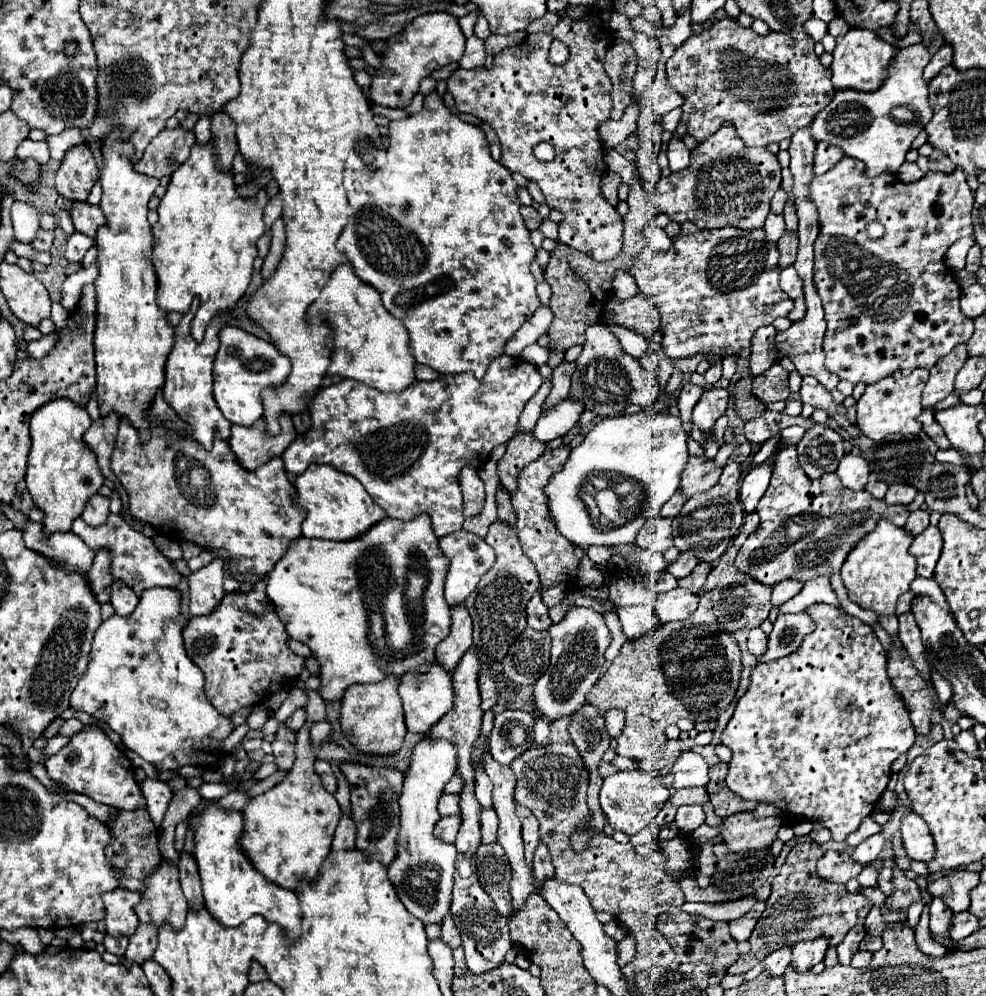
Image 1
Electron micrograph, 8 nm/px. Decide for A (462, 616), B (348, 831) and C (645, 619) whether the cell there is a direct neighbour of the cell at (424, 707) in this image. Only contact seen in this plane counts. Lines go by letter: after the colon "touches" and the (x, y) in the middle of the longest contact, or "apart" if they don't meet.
A: touches (443, 665)
B: apart
C: apart

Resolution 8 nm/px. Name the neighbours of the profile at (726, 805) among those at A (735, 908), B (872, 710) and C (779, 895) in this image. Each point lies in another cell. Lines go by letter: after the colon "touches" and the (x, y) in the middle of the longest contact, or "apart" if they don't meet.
A: apart
B: touches (733, 791)
C: apart

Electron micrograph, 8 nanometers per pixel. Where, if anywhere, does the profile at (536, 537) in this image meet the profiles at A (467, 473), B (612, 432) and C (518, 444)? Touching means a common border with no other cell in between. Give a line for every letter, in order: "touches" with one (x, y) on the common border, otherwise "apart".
A: apart
B: touches (546, 503)
C: touches (523, 468)

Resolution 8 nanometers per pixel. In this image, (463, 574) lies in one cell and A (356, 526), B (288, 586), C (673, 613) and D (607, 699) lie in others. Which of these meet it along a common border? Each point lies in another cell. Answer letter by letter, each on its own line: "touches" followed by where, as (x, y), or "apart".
A: apart
B: touches (445, 572)
C: apart
D: apart

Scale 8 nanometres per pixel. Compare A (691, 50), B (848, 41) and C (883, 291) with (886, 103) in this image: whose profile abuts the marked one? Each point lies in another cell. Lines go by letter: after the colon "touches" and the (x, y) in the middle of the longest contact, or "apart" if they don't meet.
A: touches (822, 108)
B: touches (877, 87)
C: touches (864, 167)

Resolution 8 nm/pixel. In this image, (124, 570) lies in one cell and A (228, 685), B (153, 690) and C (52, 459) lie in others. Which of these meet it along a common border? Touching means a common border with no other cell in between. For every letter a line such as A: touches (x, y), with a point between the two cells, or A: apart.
A: apart
B: touches (157, 587)
C: touches (73, 521)

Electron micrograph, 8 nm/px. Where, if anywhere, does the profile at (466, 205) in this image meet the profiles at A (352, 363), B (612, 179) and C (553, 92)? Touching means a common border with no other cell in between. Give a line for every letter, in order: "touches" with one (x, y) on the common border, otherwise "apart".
A: touches (386, 309)
B: apart
C: touches (505, 166)

